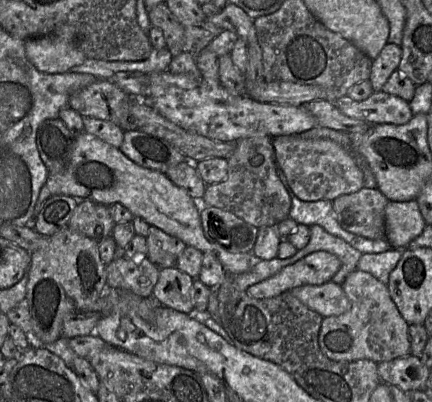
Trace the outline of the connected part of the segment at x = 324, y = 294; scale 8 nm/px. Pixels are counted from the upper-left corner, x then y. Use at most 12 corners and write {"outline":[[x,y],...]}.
{"outline":[[339,284],[302,285],[290,290],[322,317],[350,309]]}

